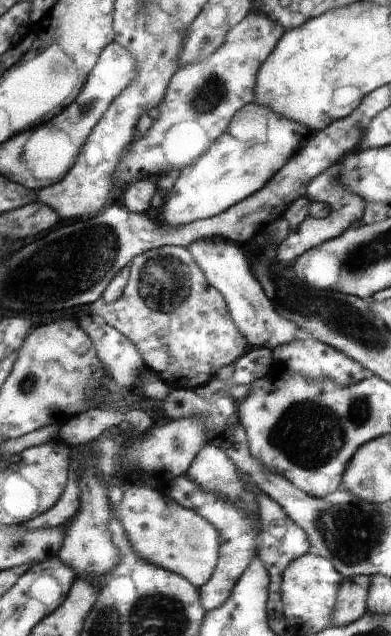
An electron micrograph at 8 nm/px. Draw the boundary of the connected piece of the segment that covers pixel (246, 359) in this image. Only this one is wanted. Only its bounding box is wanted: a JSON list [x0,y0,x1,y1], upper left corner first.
[231,347,273,384]

